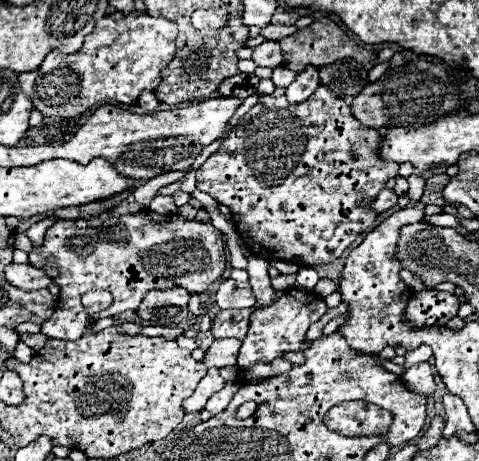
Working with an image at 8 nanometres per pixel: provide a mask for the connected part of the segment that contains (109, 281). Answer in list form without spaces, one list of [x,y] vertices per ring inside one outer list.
[[[152,210],[112,216],[100,228],[78,228],[76,222],[72,220],[56,220],[46,230],[44,244],[32,250],[28,258],[30,266],[44,270],[60,286],[58,306],[56,312],[50,316],[50,320],[44,322],[44,334],[48,338],[62,338],[62,340],[78,340],[82,336],[84,326],[88,324],[88,314],[84,312],[80,298],[90,290],[102,288],[114,296],[114,302],[98,314],[98,318],[106,318],[106,316],[118,316],[126,310],[136,310],[144,294],[150,290],[172,290],[174,286],[180,286],[190,294],[206,292],[216,280],[222,278],[222,272],[226,268],[222,232],[216,230],[210,222],[204,224],[196,220],[184,220],[178,214],[162,216]]]

